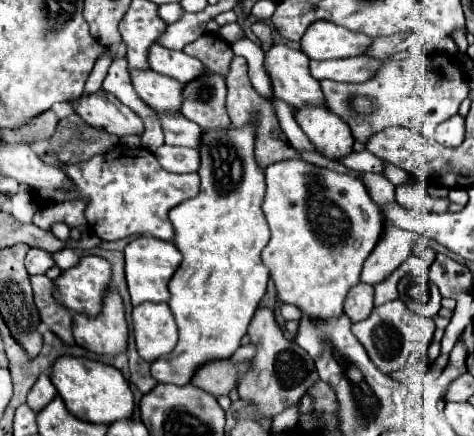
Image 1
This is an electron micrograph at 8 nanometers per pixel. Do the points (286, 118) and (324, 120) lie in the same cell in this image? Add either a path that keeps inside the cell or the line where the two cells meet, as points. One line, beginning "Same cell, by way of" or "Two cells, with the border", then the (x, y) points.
Two cells, with the border (295, 110), (296, 119), (302, 131), (304, 131), (310, 143), (314, 146), (315, 151)

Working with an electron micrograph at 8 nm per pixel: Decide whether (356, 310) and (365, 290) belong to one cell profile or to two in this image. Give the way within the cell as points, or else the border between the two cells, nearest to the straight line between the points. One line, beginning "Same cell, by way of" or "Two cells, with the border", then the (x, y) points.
Same cell, by way of (360, 301)

